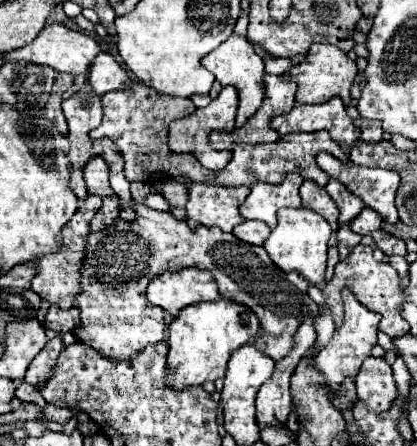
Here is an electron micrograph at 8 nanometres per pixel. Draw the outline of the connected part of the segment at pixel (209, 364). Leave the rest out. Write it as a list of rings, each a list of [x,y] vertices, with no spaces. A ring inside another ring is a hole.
[[[219,299],[217,303],[195,303],[181,311],[169,327],[169,373],[165,385],[173,391],[183,391],[203,381],[215,381],[225,377],[227,361],[235,349],[249,343],[259,333],[259,321],[247,307],[233,301]]]

